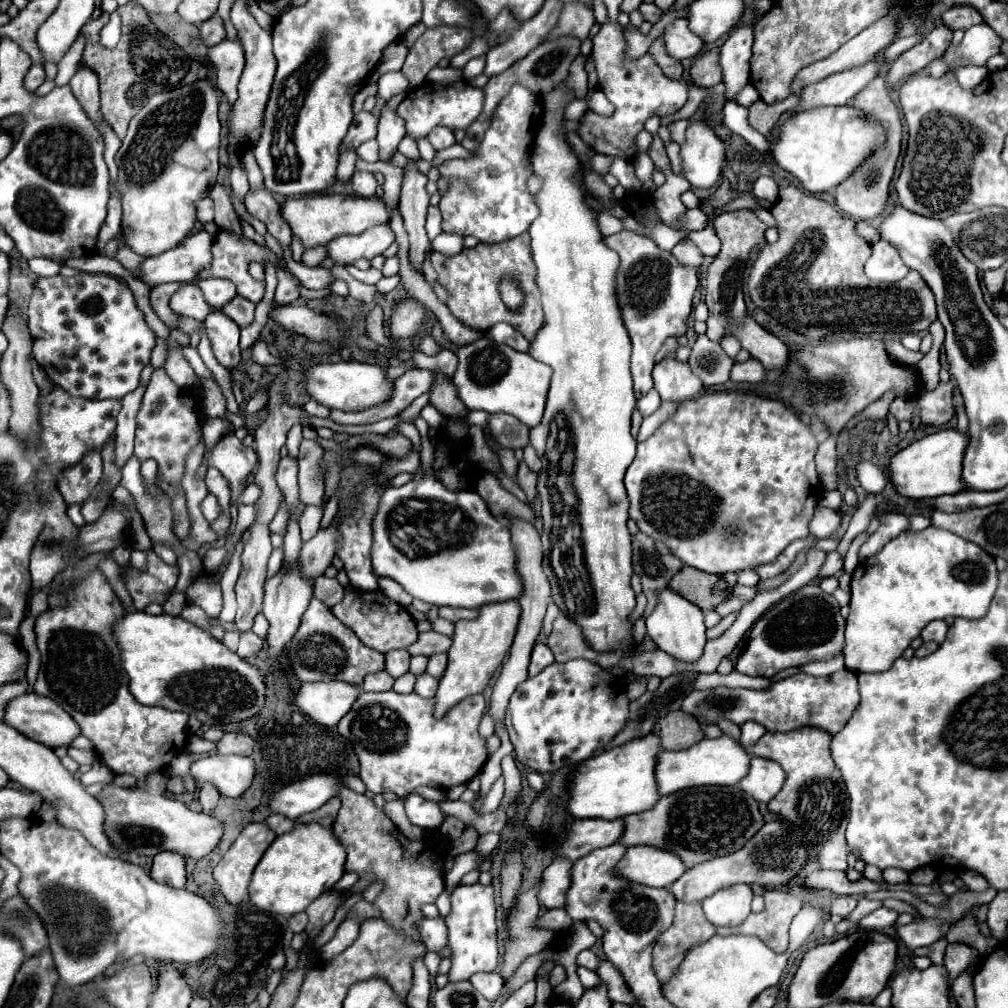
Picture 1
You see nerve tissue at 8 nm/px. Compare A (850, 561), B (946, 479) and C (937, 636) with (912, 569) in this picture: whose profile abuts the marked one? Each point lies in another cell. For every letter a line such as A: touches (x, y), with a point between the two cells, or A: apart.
A: touches (856, 567)
B: apart
C: touches (928, 622)

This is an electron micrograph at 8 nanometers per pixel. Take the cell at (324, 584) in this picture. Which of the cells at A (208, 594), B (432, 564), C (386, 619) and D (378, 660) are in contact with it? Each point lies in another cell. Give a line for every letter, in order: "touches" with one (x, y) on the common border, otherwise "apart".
A: apart
B: apart
C: touches (341, 599)
D: touches (322, 602)

